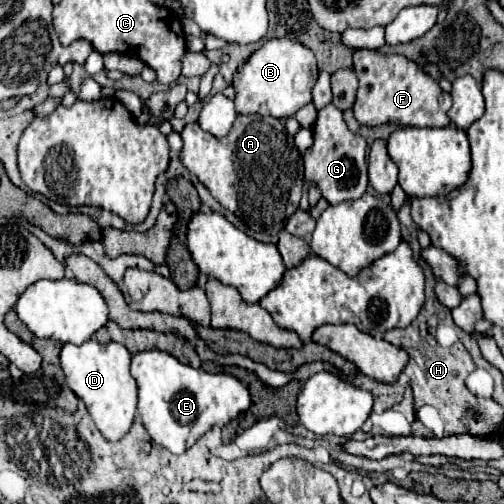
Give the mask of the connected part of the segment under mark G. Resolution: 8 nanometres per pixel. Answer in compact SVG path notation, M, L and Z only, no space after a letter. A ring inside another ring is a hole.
M332 103L318 111L318 121L314 125L314 145L304 153L304 177L308 183L316 183L322 191L322 197L330 205L338 205L342 201L360 199L368 187L366 173L366 141L352 133L344 119L342 111Z

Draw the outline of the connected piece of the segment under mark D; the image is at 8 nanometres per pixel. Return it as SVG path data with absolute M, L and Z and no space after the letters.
M94 339L82 343L80 347L66 343L60 351L60 363L68 387L76 393L78 399L84 401L98 431L108 441L120 441L130 431L136 417L138 387L130 375L130 359L132 355L124 345L120 343L100 345Z

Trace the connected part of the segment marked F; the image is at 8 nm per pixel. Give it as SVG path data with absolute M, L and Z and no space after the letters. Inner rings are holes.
M358 49L354 53L354 71L358 75L358 93L354 103L354 115L362 125L380 125L380 123L398 123L398 125L412 125L412 127L448 127L452 121L448 119L448 109L452 101L448 101L448 93L440 89L440 85L414 61L408 61L402 55L382 55L368 49Z

